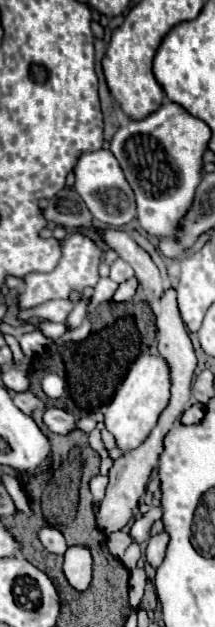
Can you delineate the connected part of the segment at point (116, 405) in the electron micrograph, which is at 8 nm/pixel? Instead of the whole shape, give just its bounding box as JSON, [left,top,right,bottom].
[105,351,171,453]

